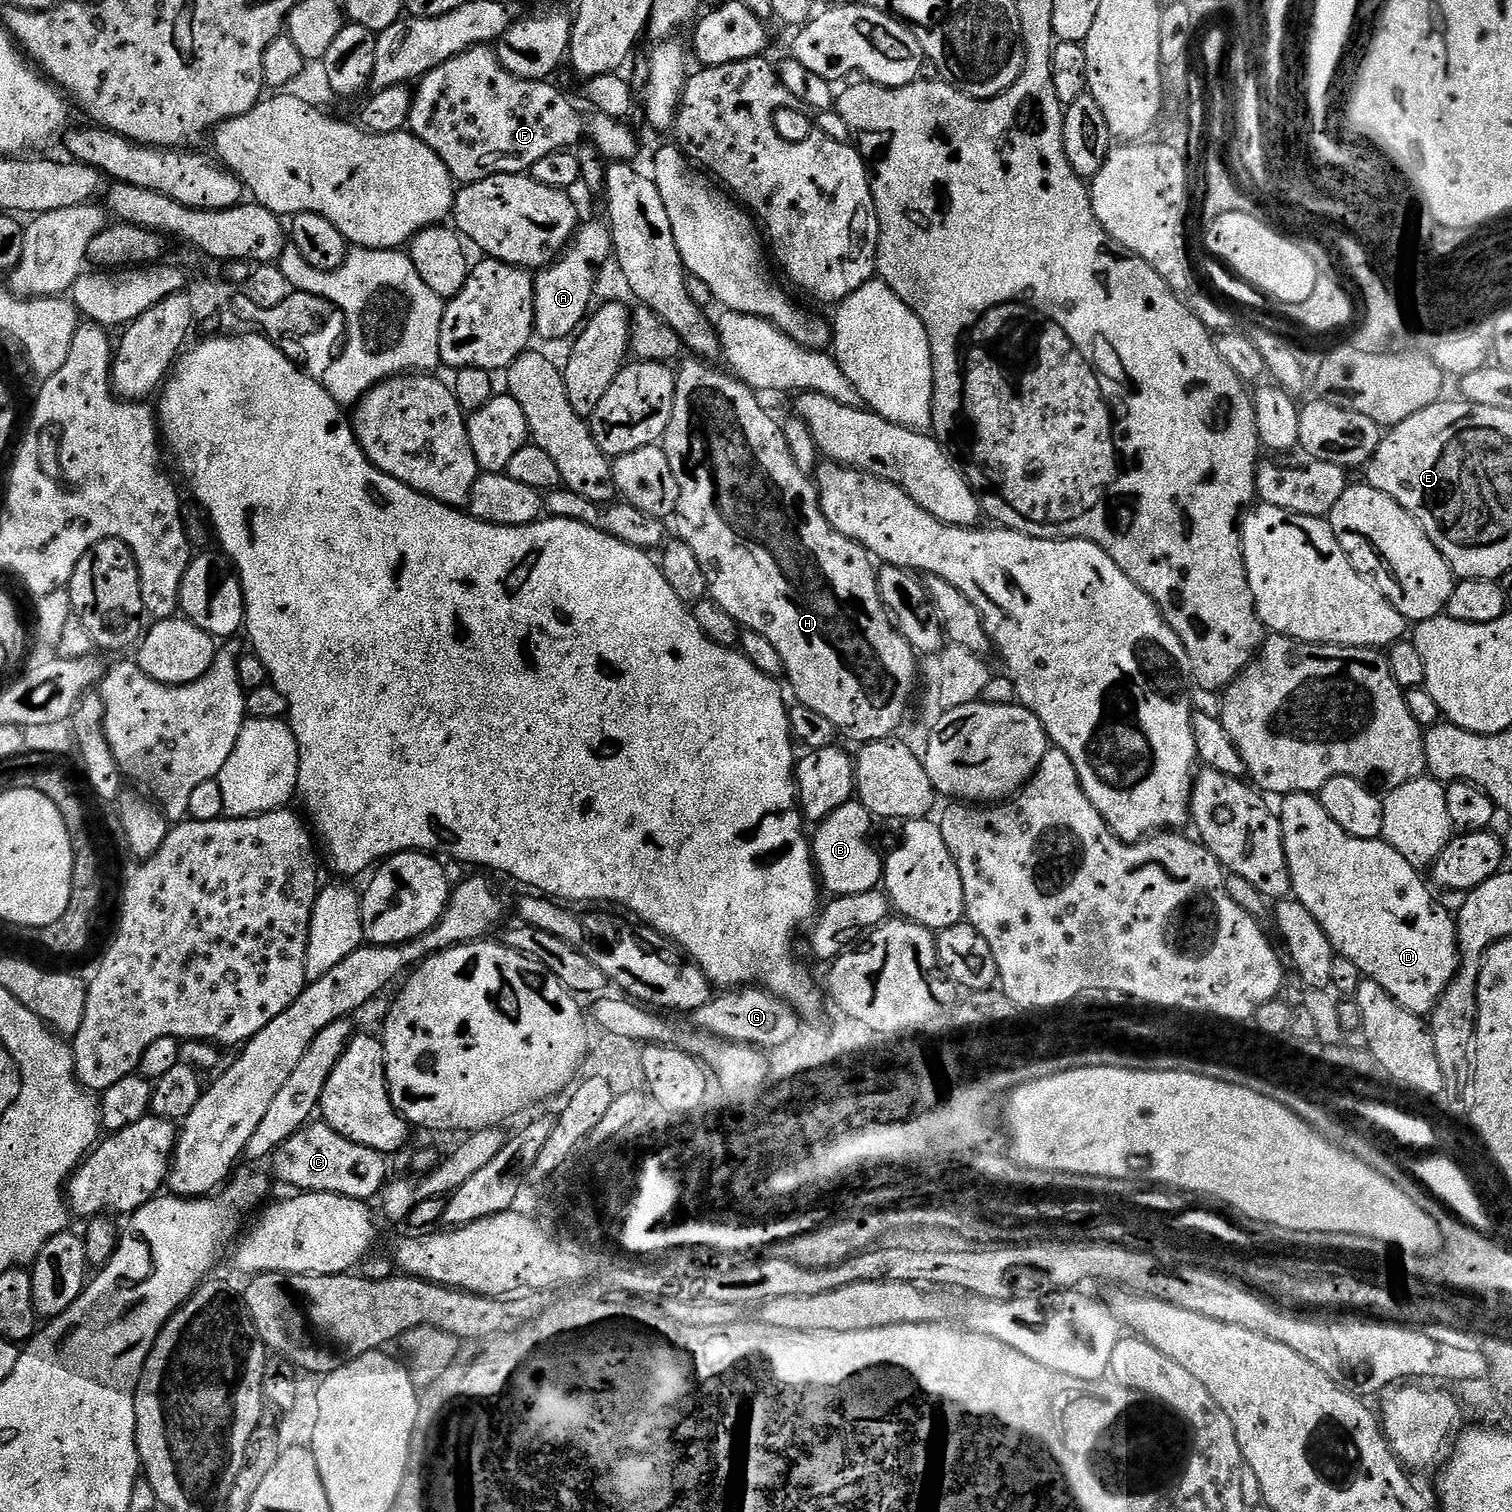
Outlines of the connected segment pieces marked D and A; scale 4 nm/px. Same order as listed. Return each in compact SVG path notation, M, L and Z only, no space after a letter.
M1292 792L1289 796L1283 797L1281 804L1284 805L1278 808L1278 815L1282 826L1282 842L1286 850L1286 862L1292 879L1291 895L1299 904L1306 906L1306 910L1310 910L1310 914L1314 914L1314 922L1318 922L1318 926L1322 926L1322 930L1326 934L1326 938L1330 938L1332 950L1337 956L1350 958L1350 962L1354 962L1354 966L1358 966L1361 977L1378 982L1378 986L1382 986L1382 990L1386 990L1386 994L1390 994L1390 998L1394 998L1394 1002L1398 1002L1398 1006L1410 1010L1418 1017L1427 1017L1431 1013L1432 1007L1439 1002L1441 994L1450 986L1450 982L1460 970L1460 950L1456 947L1456 921L1453 913L1451 911L1448 913L1442 905L1436 904L1435 898L1432 897L1433 889L1429 887L1426 880L1426 885L1424 885L1424 880L1420 877L1423 875L1409 862L1406 856L1398 854L1398 850L1394 850L1394 846L1390 846L1383 838L1363 840L1347 836L1342 830L1342 826L1338 826L1338 822L1334 822L1334 818L1330 818L1330 814L1326 814L1326 810L1313 793Z
M603 219L592 220L589 224L581 223L568 247L547 268L539 269L535 273L534 332L539 339L569 338L585 323L594 304L595 284L599 271L607 260L613 259L613 256L611 228Z

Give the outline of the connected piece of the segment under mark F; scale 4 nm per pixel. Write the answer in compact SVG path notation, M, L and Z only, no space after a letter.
M478 44L421 76L414 88L407 127L450 170L457 185L498 174L524 174L546 154L563 152L587 136L608 162L635 161L640 144L630 123L594 115L584 135L584 116L548 80L518 78L502 66L495 47Z

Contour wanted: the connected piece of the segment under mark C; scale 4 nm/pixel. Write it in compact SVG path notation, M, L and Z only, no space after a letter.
M312 1122L294 1133L272 1153L270 1165L284 1184L306 1192L337 1192L340 1196L372 1202L389 1183L388 1164L381 1153L361 1144L355 1144L334 1131L329 1124Z

